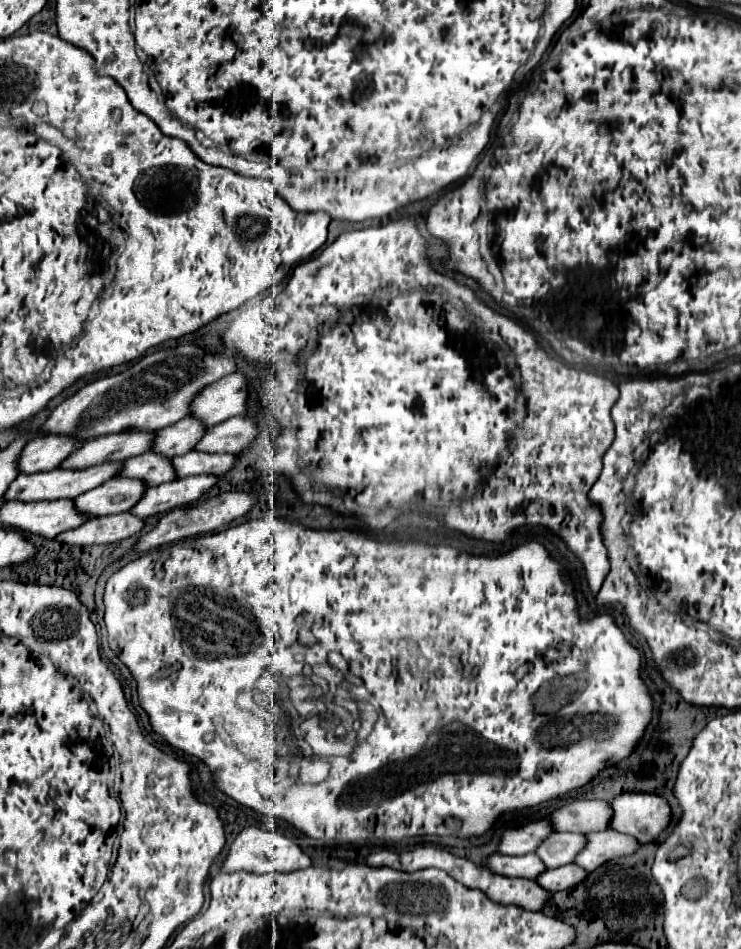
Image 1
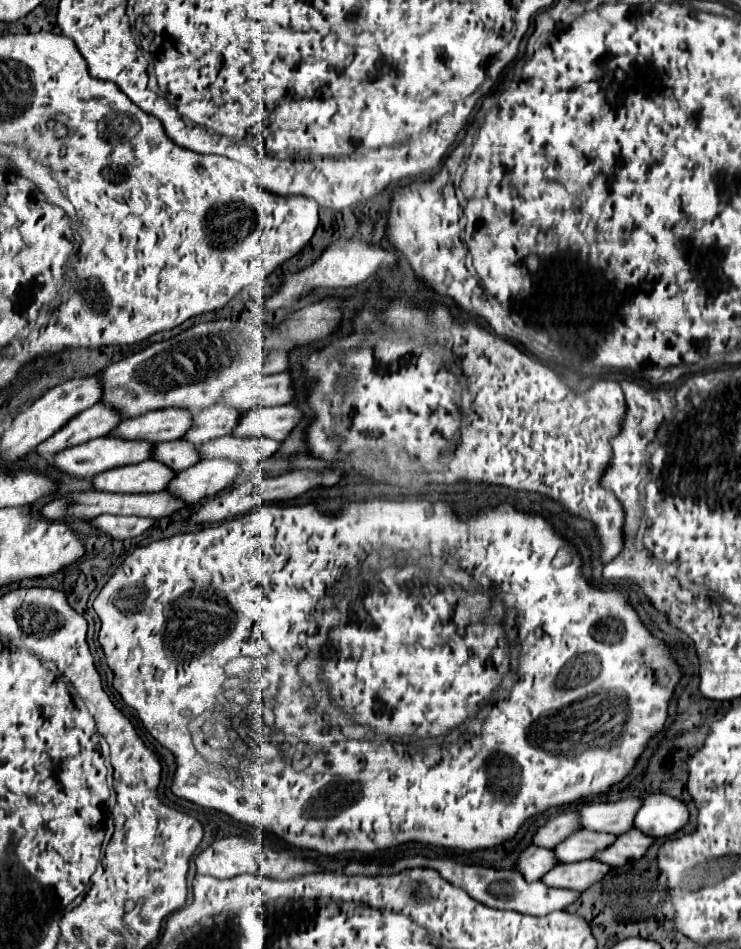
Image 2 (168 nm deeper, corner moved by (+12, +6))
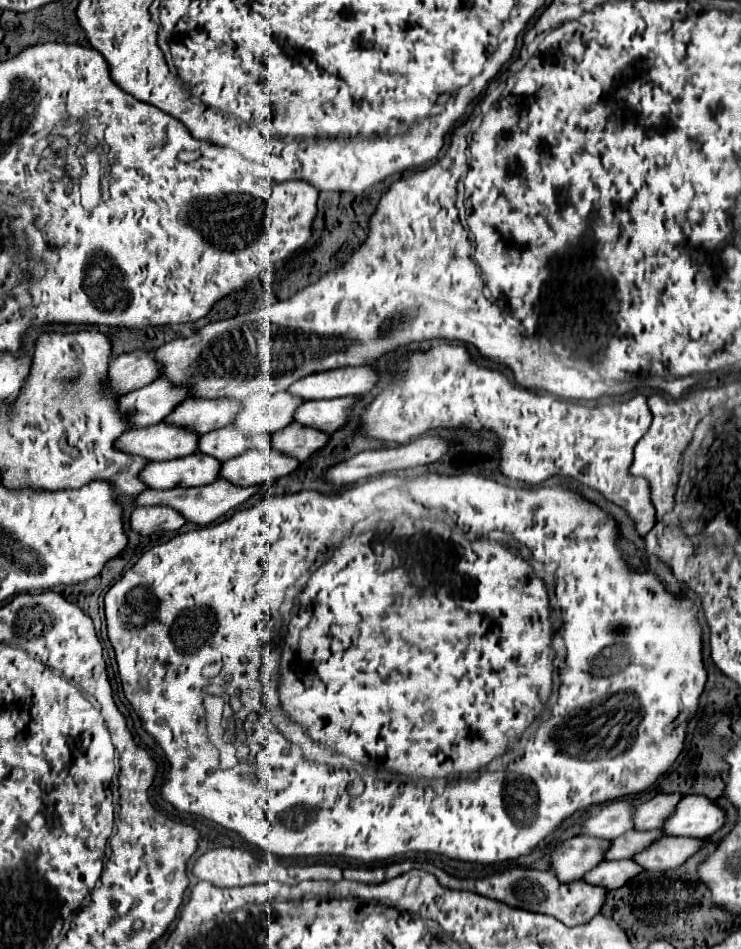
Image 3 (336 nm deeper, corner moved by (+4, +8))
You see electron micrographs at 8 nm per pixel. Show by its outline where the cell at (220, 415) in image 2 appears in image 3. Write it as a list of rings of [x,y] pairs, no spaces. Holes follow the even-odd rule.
[[[280,392],[270,398],[246,398],[244,410],[240,410],[240,418],[232,426],[248,434],[262,434],[264,430],[276,432],[294,422],[294,414],[304,402],[304,398],[290,392]]]

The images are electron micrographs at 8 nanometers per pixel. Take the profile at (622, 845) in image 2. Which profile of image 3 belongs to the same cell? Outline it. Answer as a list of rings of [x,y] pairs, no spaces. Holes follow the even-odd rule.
[[[664,836],[650,844],[644,852],[636,854],[634,860],[646,870],[674,870],[686,864],[704,846],[704,840],[682,838],[682,836]]]

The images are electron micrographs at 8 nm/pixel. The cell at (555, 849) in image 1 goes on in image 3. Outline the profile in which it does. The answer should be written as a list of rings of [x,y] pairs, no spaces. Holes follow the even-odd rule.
[[[630,830],[628,834],[622,834],[620,838],[614,838],[608,852],[606,860],[624,860],[624,858],[634,858],[638,852],[646,850],[656,838],[662,838],[662,830],[650,830],[650,832],[640,832],[640,830]]]

